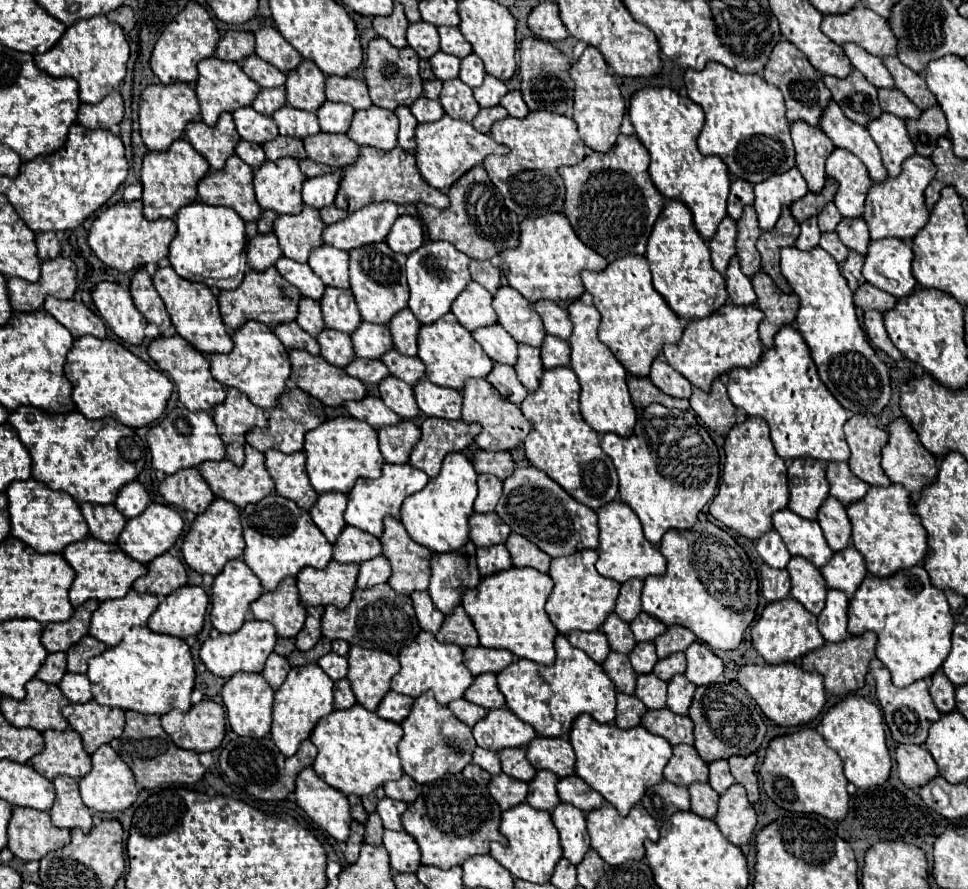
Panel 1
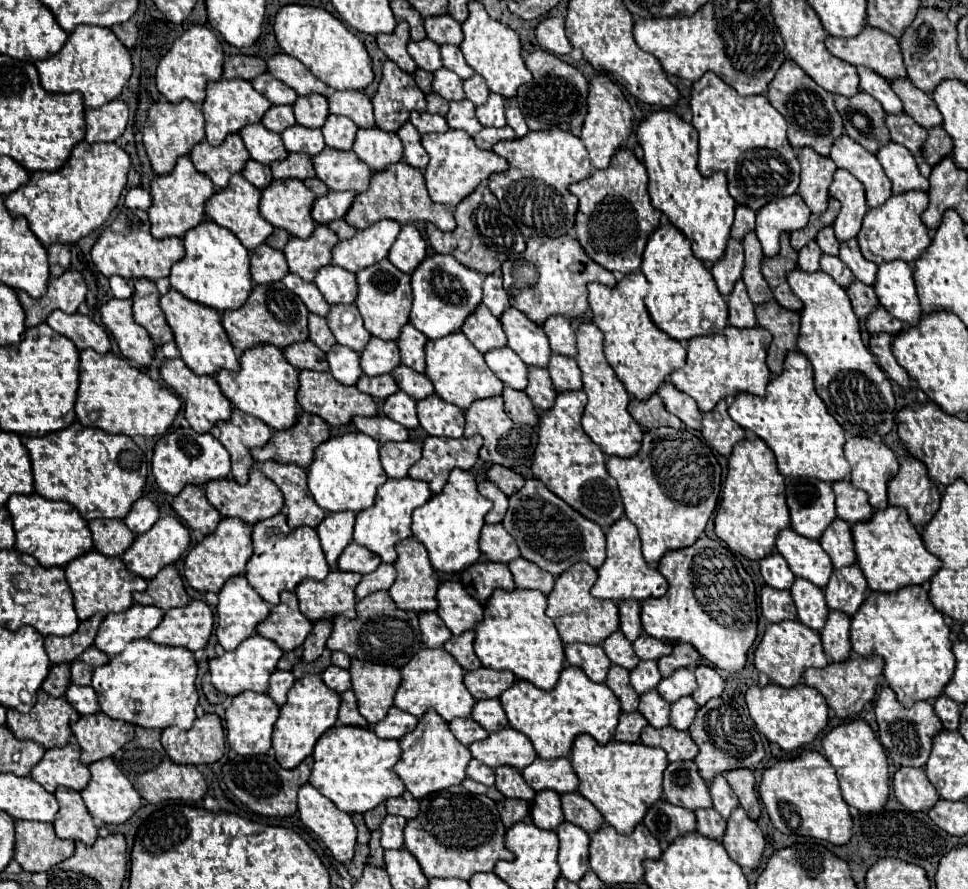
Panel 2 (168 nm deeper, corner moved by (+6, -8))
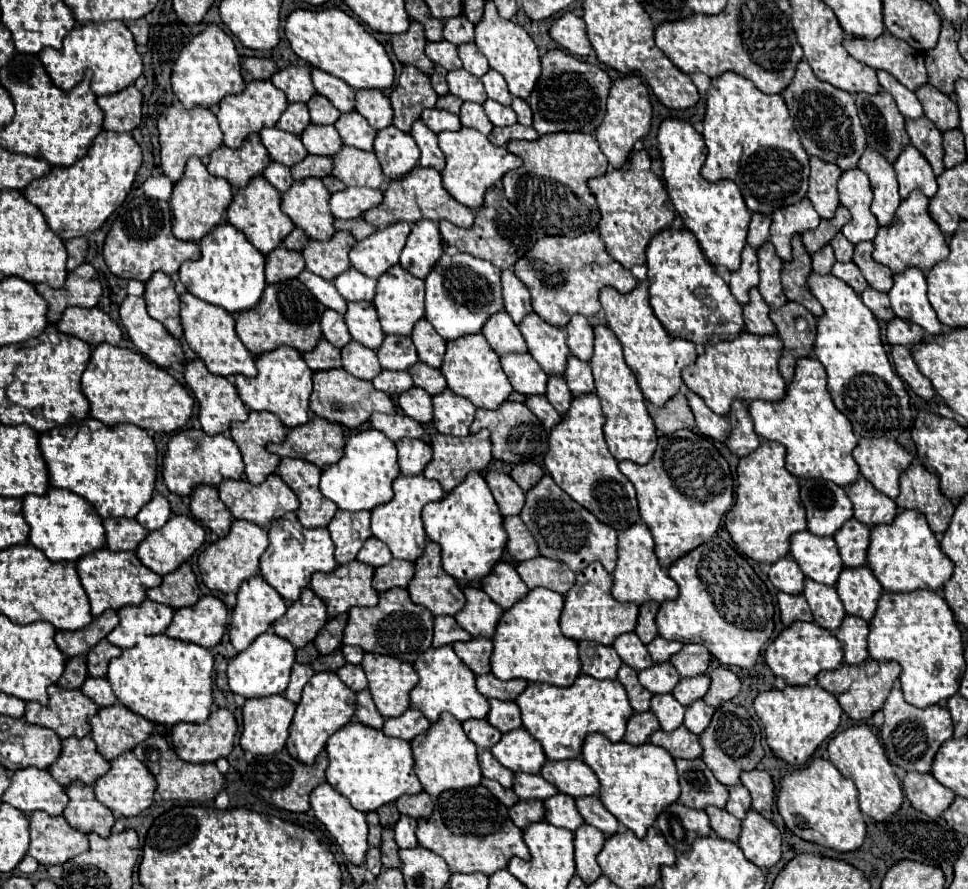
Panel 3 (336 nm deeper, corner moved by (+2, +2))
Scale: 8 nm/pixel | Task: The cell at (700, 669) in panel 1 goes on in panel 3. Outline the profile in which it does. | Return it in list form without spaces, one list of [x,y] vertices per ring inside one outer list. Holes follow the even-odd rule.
[[[716,667],[710,671],[710,689],[704,695],[704,703],[718,707],[722,701],[736,697],[740,691],[740,679],[726,667]]]

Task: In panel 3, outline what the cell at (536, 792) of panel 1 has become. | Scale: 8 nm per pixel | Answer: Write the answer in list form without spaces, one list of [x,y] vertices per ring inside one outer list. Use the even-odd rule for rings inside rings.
[[[556,793],[556,795],[548,797],[544,801],[544,809],[546,809],[544,819],[556,827],[564,827],[564,829],[574,831],[580,823],[584,823],[580,813],[576,811],[574,797],[570,797],[566,793]]]

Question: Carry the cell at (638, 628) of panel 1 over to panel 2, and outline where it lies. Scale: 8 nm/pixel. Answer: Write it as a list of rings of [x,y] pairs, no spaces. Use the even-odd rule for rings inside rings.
[[[642,635],[640,639],[636,639],[634,643],[634,651],[636,651],[636,655],[642,659],[642,661],[658,661],[660,657],[666,657],[666,655],[670,655],[672,653],[672,647],[674,645],[670,645],[670,643],[662,643],[662,641],[658,641],[658,639],[652,639],[652,637],[648,637],[648,635]]]

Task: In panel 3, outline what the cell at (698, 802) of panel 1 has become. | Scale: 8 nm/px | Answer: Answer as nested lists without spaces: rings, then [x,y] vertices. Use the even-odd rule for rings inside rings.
[[[706,807],[706,813],[710,817],[710,827],[712,831],[728,841],[736,841],[738,833],[740,833],[740,819],[736,819],[734,815],[730,815],[726,809],[718,809],[718,807]]]

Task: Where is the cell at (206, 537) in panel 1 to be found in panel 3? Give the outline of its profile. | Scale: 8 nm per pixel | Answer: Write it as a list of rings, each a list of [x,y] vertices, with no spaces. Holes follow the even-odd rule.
[[[234,519],[228,535],[220,537],[218,541],[210,543],[200,555],[198,555],[198,569],[202,575],[202,581],[208,589],[212,591],[222,591],[222,593],[236,593],[240,583],[246,577],[258,575],[258,561],[262,553],[268,547],[268,533],[260,525],[252,525],[250,521]]]

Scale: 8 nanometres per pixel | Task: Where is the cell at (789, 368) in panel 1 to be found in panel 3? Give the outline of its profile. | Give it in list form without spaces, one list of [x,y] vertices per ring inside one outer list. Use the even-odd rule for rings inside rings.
[[[800,357],[796,373],[786,385],[786,395],[780,401],[754,399],[748,403],[748,413],[758,435],[778,441],[786,447],[786,469],[796,477],[822,477],[836,485],[850,485],[858,477],[858,465],[852,457],[856,435],[850,421],[834,407],[826,389],[826,371],[816,357]]]

